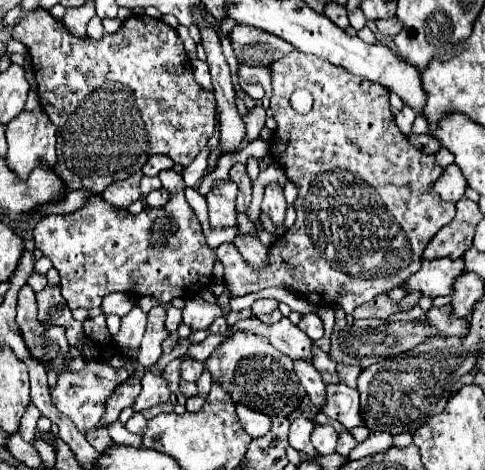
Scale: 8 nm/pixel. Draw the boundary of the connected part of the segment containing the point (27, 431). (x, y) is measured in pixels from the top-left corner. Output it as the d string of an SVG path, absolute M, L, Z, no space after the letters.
M29 402L27 410L20 421L20 430L19 433L27 442L33 440L33 434L35 434L35 428L37 428L37 420L39 420L41 412L33 406L33 402Z

